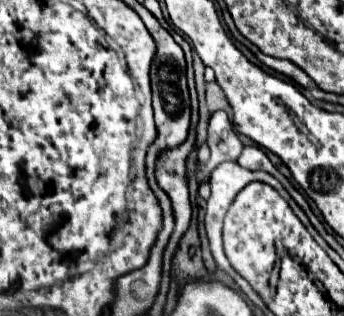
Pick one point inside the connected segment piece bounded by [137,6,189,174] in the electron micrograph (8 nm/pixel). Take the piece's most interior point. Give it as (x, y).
(170, 97)

